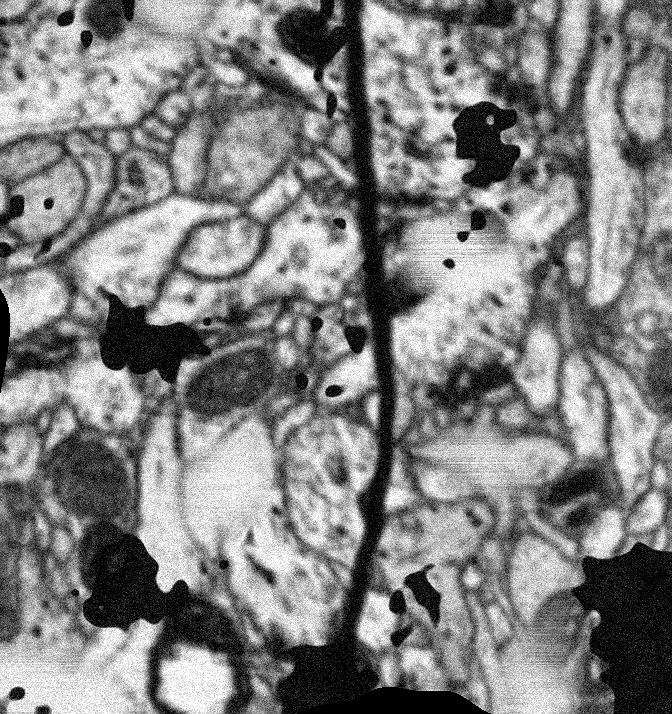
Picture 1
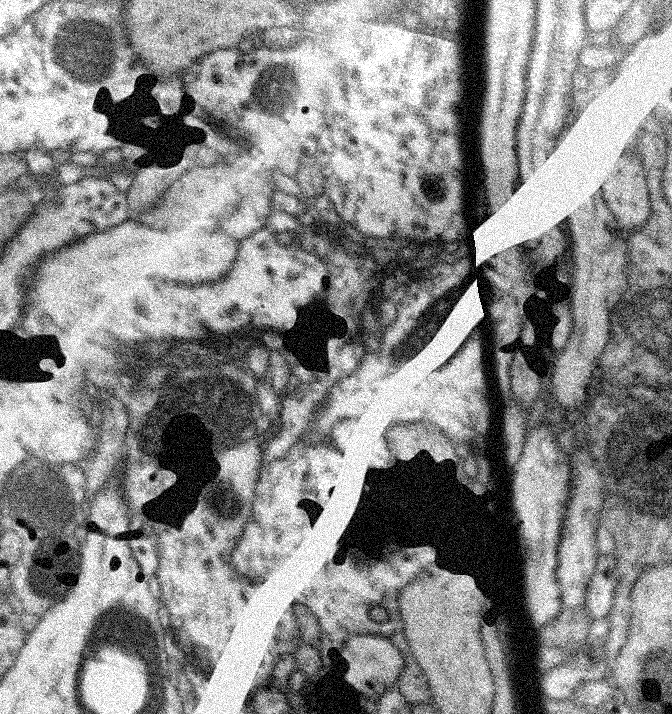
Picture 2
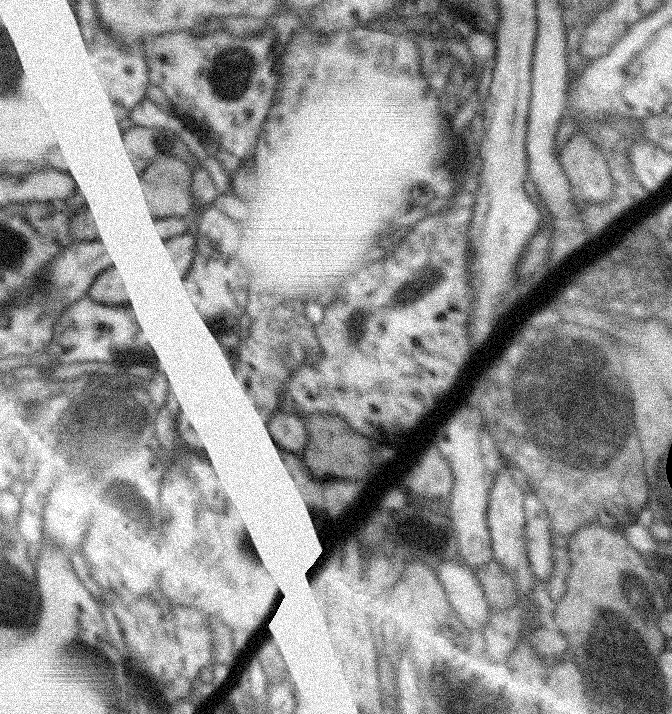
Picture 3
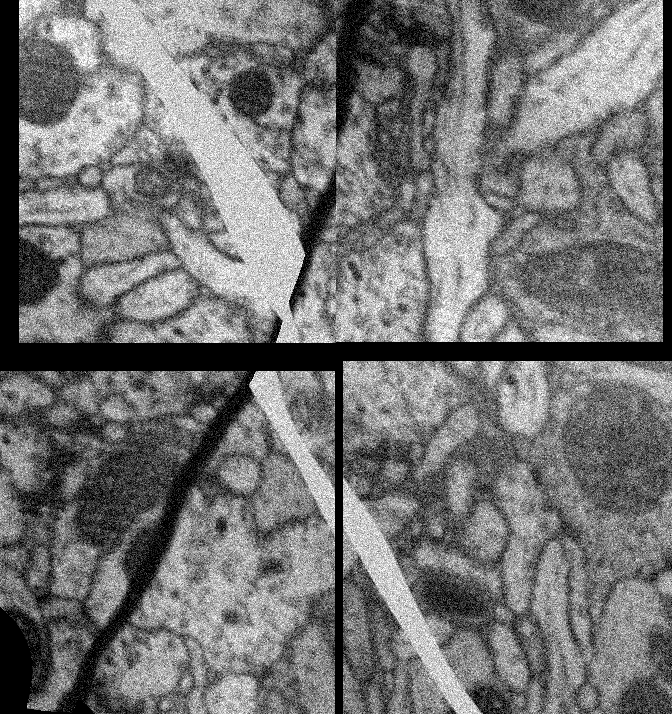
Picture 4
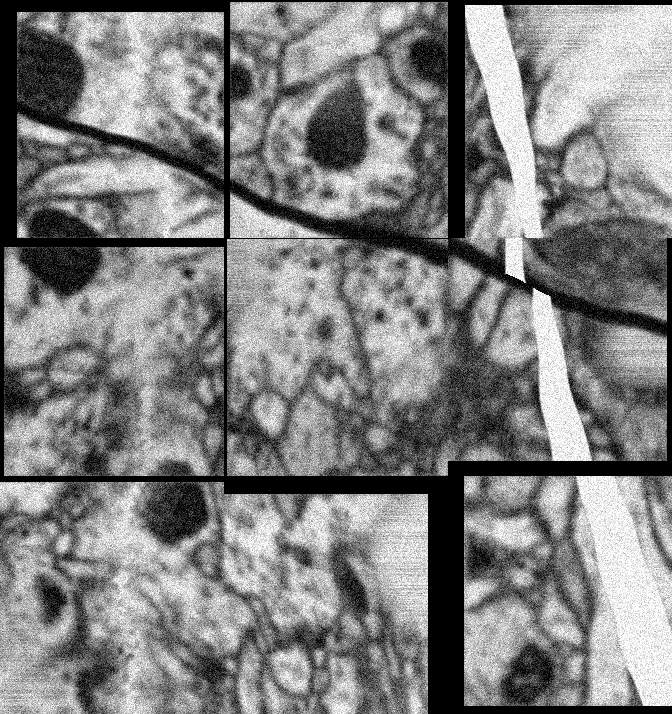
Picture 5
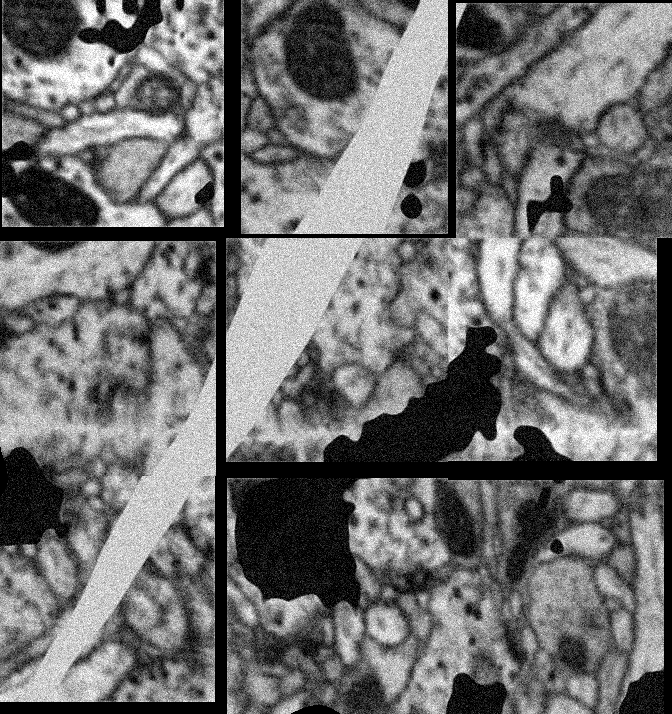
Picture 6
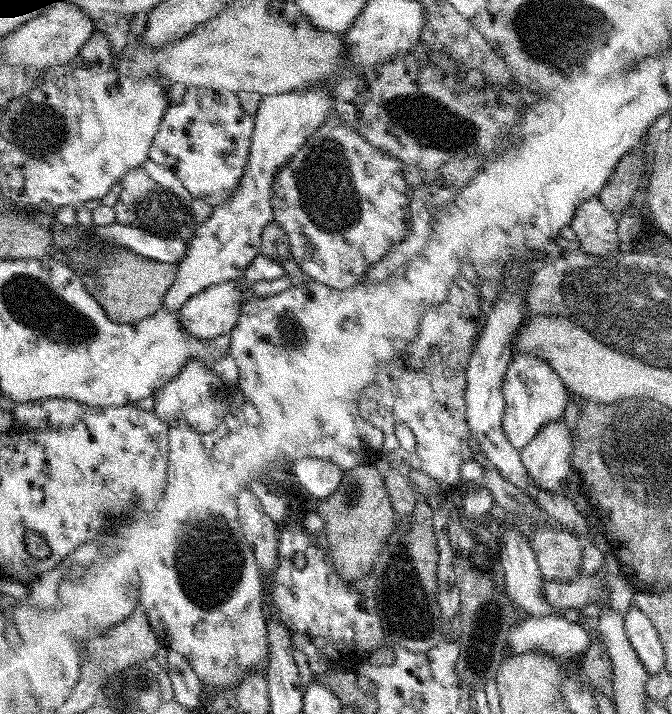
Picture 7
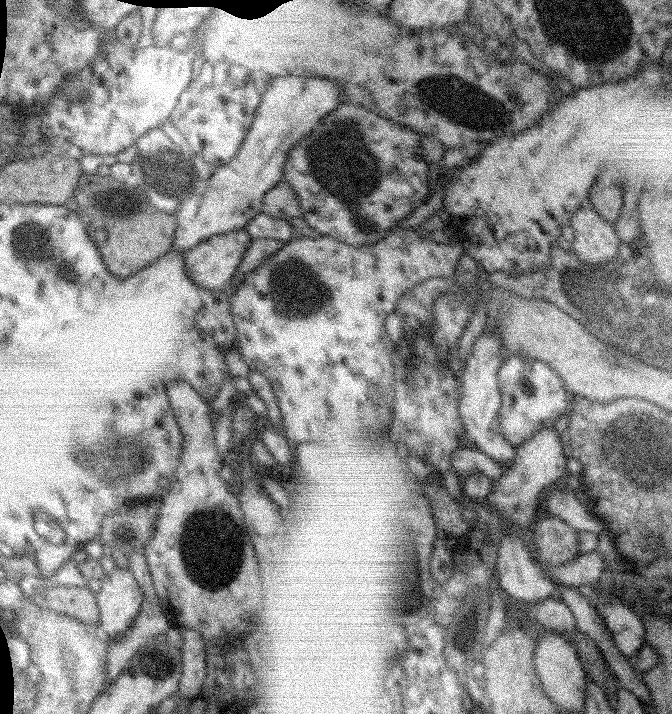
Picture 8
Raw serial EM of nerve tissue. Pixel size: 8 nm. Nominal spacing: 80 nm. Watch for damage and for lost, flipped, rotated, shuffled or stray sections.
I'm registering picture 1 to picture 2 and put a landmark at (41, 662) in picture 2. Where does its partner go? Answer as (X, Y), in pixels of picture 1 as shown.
(108, 664)

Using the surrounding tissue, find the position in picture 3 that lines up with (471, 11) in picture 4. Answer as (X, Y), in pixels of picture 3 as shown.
(519, 2)

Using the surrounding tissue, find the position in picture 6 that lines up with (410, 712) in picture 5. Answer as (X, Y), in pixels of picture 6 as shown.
(516, 634)

